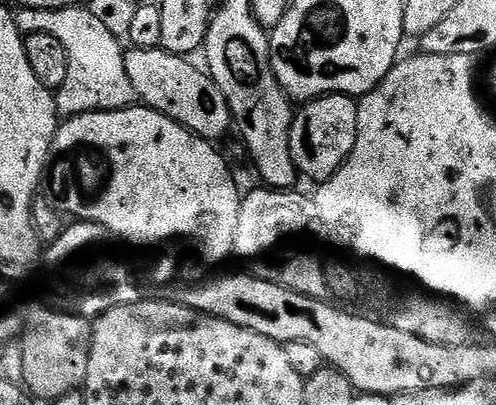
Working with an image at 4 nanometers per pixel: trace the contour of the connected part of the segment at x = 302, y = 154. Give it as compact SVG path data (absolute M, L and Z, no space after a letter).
M325 94L310 99L294 114L291 153L302 176L314 175L317 181L335 174L355 149L358 100L345 94Z

